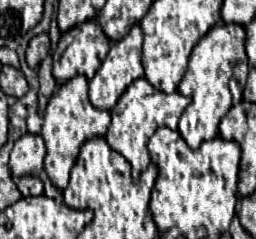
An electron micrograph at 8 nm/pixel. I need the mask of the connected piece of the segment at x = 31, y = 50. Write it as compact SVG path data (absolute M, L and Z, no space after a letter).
M39 34L27 46L27 64L31 68L37 68L47 54L49 54L49 36L47 34Z

